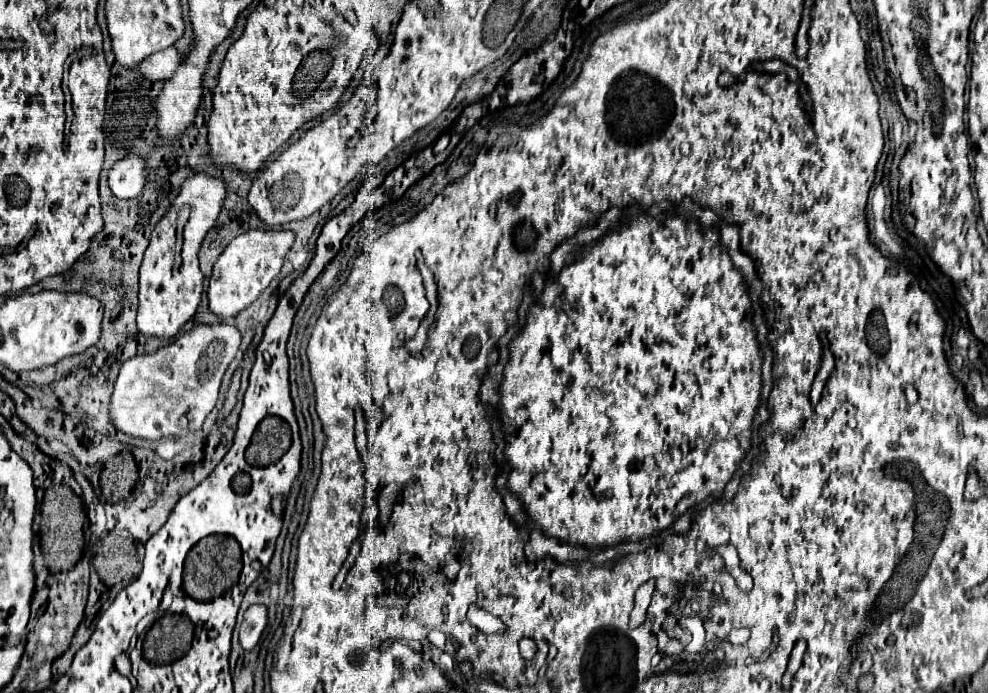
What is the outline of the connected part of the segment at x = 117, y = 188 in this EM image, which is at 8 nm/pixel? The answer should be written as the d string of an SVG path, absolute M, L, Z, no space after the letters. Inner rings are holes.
M127 152L109 170L109 188L117 198L135 198L147 184L147 158L137 152Z

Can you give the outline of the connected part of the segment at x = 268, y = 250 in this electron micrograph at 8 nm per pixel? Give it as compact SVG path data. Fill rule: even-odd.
M247 230L245 234L233 238L229 246L221 252L217 264L213 266L213 274L209 278L209 310L219 316L235 316L245 310L257 296L271 284L271 280L279 274L283 260L293 244L291 230Z

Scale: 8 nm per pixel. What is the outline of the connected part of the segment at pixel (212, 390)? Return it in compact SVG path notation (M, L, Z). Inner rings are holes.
M197 326L153 354L125 360L111 394L111 424L129 436L151 442L163 436L187 436L199 430L217 402L221 378L239 344L241 334L235 326Z

